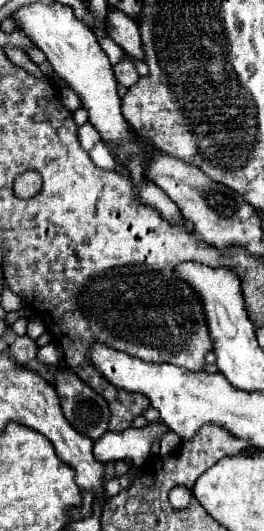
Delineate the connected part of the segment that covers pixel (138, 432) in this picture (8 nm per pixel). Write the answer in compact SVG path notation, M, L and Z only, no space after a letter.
M161 419L147 423L145 427L129 427L125 431L107 431L105 437L95 441L93 453L101 463L117 461L117 459L131 459L135 465L143 465L151 445L161 441L163 435L171 433Z

